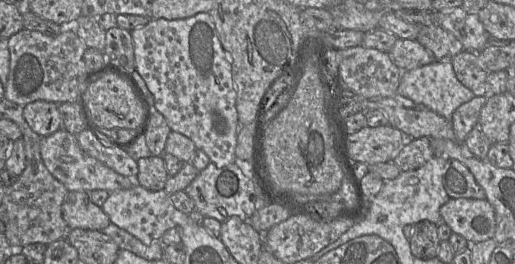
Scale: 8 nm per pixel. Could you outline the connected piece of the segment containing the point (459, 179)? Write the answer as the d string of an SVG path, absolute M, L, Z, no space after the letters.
M456 159L447 160L442 181L445 191L452 199L486 199L485 191L477 183L472 172Z

